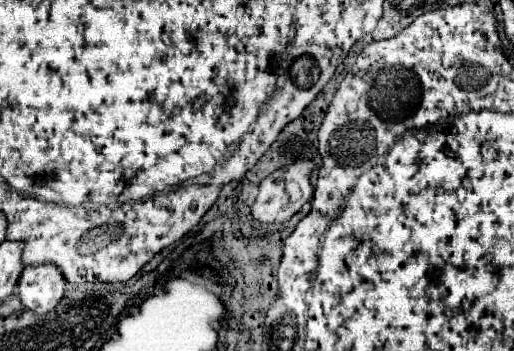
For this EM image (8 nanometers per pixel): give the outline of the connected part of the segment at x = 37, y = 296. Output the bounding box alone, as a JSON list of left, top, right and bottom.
[17,264,67,314]

